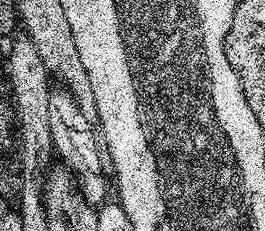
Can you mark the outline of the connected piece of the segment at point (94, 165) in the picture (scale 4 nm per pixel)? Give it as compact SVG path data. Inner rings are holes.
M62 86L53 87L50 94L50 134L58 160L60 156L59 163L72 173L76 186L84 195L84 199L93 206L105 203L107 196L104 195L107 194L108 188L110 192L110 184L109 181L108 184L104 181L106 164L102 159L102 144L98 139L97 129L94 127L89 113L84 112L78 106L76 99Z

